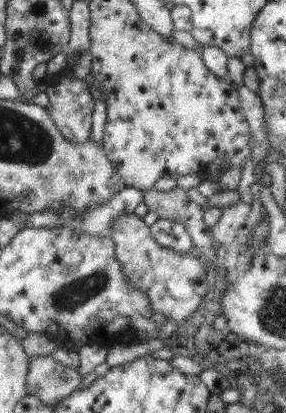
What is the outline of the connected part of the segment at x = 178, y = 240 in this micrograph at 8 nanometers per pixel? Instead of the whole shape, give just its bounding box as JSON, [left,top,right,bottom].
[149,218,193,254]

